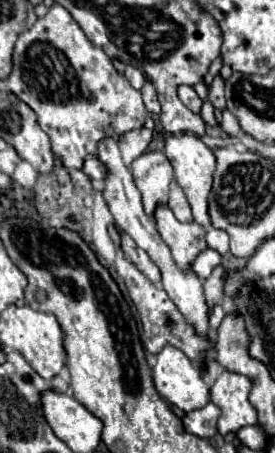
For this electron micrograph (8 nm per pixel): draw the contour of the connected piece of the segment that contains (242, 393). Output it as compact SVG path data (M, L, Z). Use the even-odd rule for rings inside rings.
M224 371L212 385L212 401L222 409L222 415L218 419L220 435L226 435L230 431L236 433L246 425L256 425L256 409L248 401L250 387L252 383L246 375L232 371Z

